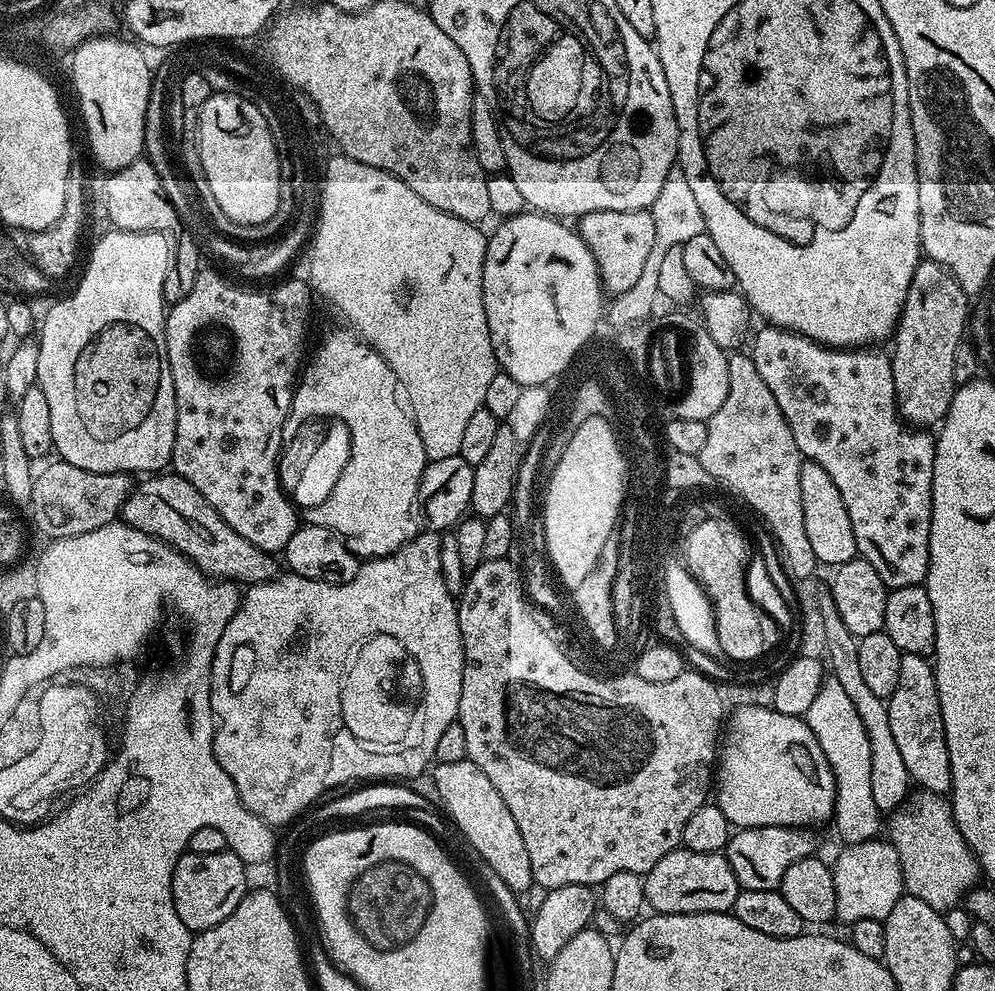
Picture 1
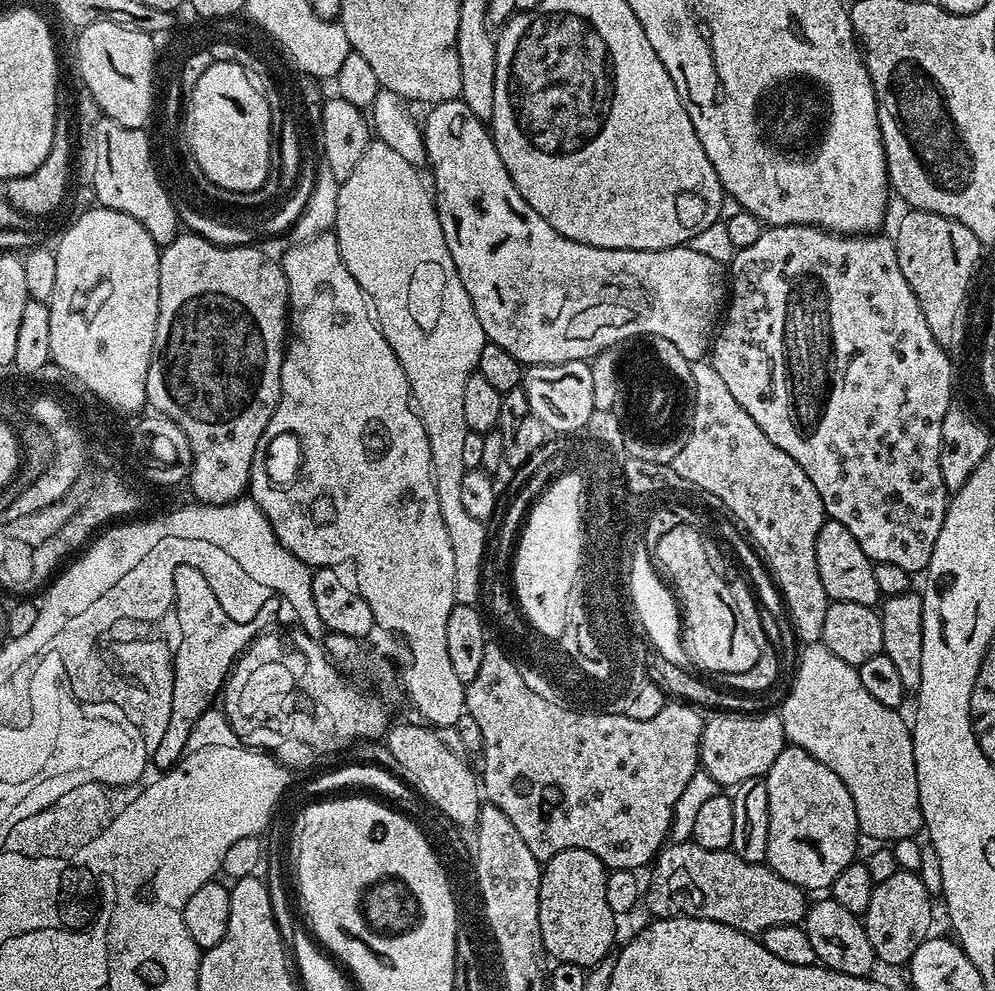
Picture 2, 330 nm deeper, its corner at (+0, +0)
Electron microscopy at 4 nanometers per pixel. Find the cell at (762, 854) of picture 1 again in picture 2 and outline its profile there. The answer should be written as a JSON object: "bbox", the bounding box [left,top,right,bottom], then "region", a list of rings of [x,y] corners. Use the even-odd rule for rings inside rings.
{"bbox":[766,746,861,889],"region":[[[785,746],[768,771],[766,794],[770,794],[768,867],[799,888],[831,889],[834,878],[857,859],[856,836],[861,835],[854,798],[842,778],[806,750]]]}

